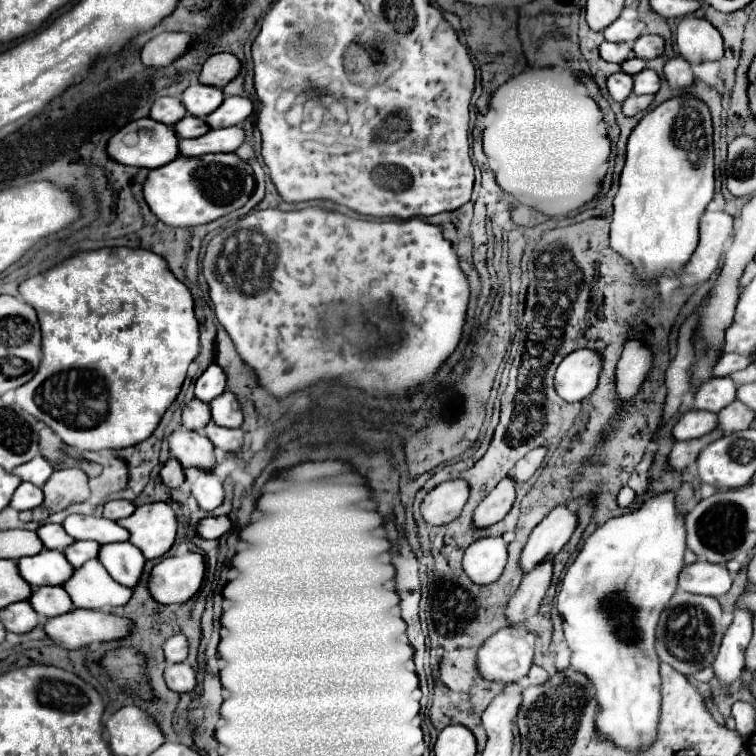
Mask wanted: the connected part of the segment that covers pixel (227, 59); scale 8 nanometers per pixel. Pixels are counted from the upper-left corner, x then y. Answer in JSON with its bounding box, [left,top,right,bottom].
[199,53,241,87]

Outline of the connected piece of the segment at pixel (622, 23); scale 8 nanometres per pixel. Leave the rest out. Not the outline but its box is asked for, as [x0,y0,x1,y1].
[603,17,645,43]

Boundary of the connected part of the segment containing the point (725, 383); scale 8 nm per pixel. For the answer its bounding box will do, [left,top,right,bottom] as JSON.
[695,377,737,413]

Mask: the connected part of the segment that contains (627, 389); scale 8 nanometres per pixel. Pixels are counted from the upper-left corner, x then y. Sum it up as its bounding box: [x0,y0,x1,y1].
[617,341,651,401]

